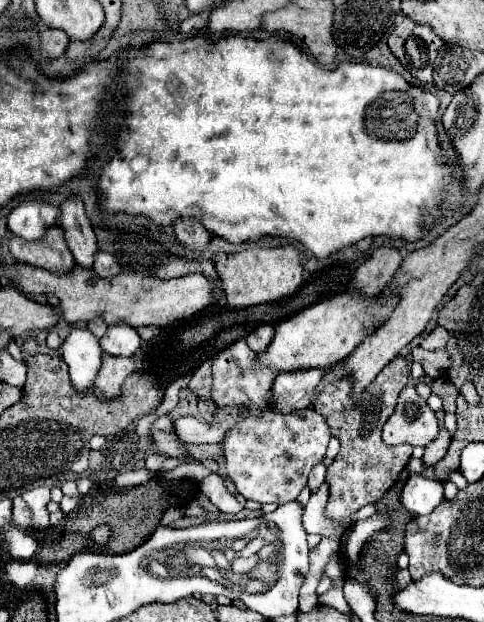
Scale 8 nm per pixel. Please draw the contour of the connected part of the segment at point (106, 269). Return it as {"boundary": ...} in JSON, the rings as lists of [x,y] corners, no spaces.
{"boundary":[[[97,252],[95,254],[95,262],[93,262],[93,270],[97,276],[101,278],[111,278],[115,274],[121,272],[121,266],[117,264],[117,260],[109,254],[109,252]]]}

